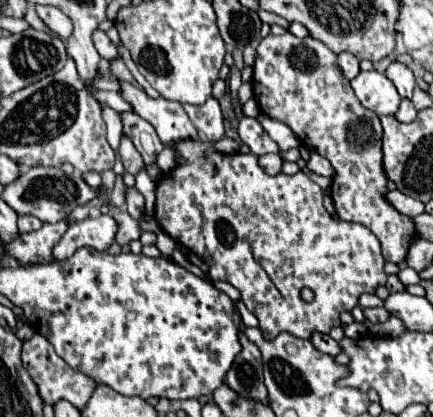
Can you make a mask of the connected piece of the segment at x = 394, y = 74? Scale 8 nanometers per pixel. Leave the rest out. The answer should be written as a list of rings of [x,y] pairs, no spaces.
[[[392,62],[386,70],[386,76],[394,82],[394,86],[398,88],[398,94],[402,98],[412,98],[412,90],[416,86],[416,80],[414,80],[414,74],[412,70],[408,70],[404,64],[400,62]]]

